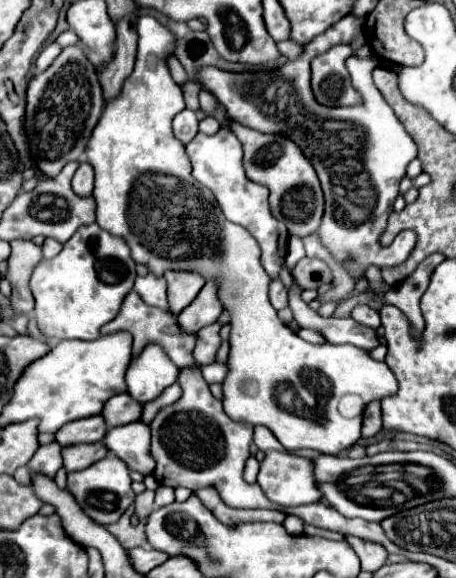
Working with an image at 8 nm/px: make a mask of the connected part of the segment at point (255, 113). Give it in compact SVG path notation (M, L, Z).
M345 16L339 20L339 24L333 24L327 32L315 36L307 46L303 46L303 52L295 60L287 60L283 66L273 68L273 70L255 70L255 72L227 72L219 70L215 66L201 66L197 68L197 84L211 92L229 112L229 116L247 128L253 128L263 134L283 134L289 140L295 140L295 144L301 148L301 152L309 158L311 164L319 176L323 194L325 194L325 214L319 226L319 240L321 244L333 254L333 258L339 262L339 266L353 278L357 280L359 276L365 274L369 266L377 266L379 270L383 268L393 268L405 262L414 249L417 236L414 231L401 231L391 245L384 247L379 244L381 232L387 228L387 218L393 210L393 202L399 196L399 180L405 176L407 164L417 156L417 146L411 140L411 136L405 132L403 124L391 110L391 106L385 102L381 92L375 88L371 72L373 68L379 66L377 56L369 58L347 58L347 70L353 80L353 88L363 96L361 104L355 106L339 106L339 108L329 108L323 106L315 100L313 90L311 90L311 72L309 72L309 62L323 54L327 48L335 44L349 44L353 36L363 32L363 18L355 16Z

